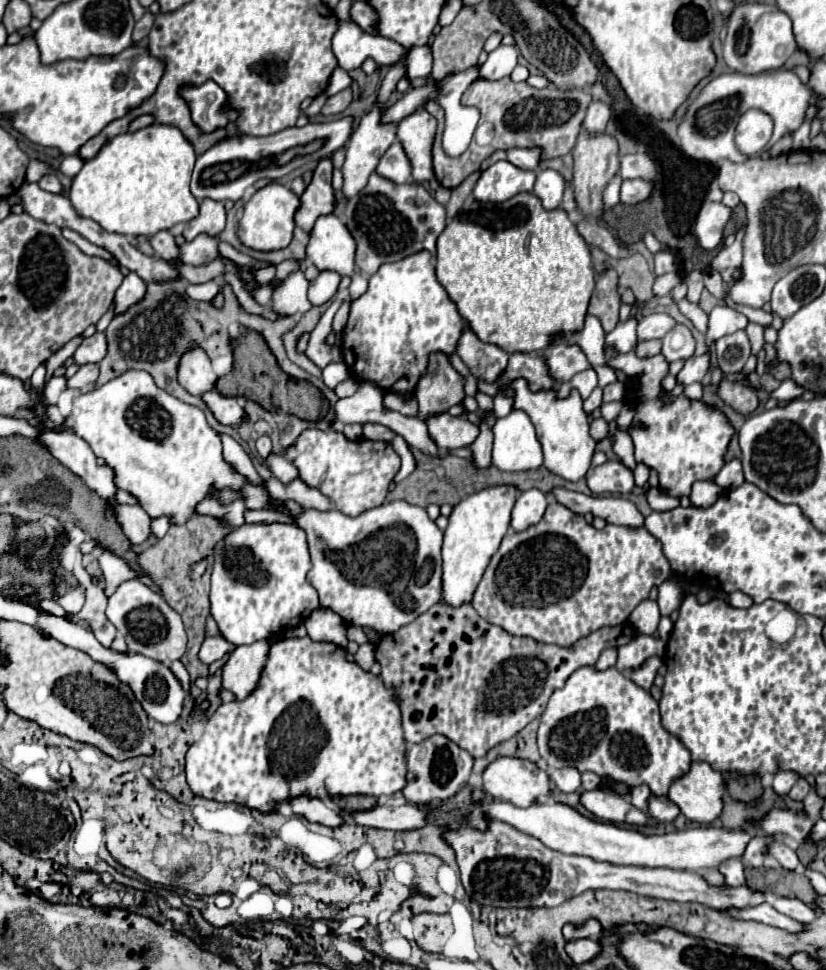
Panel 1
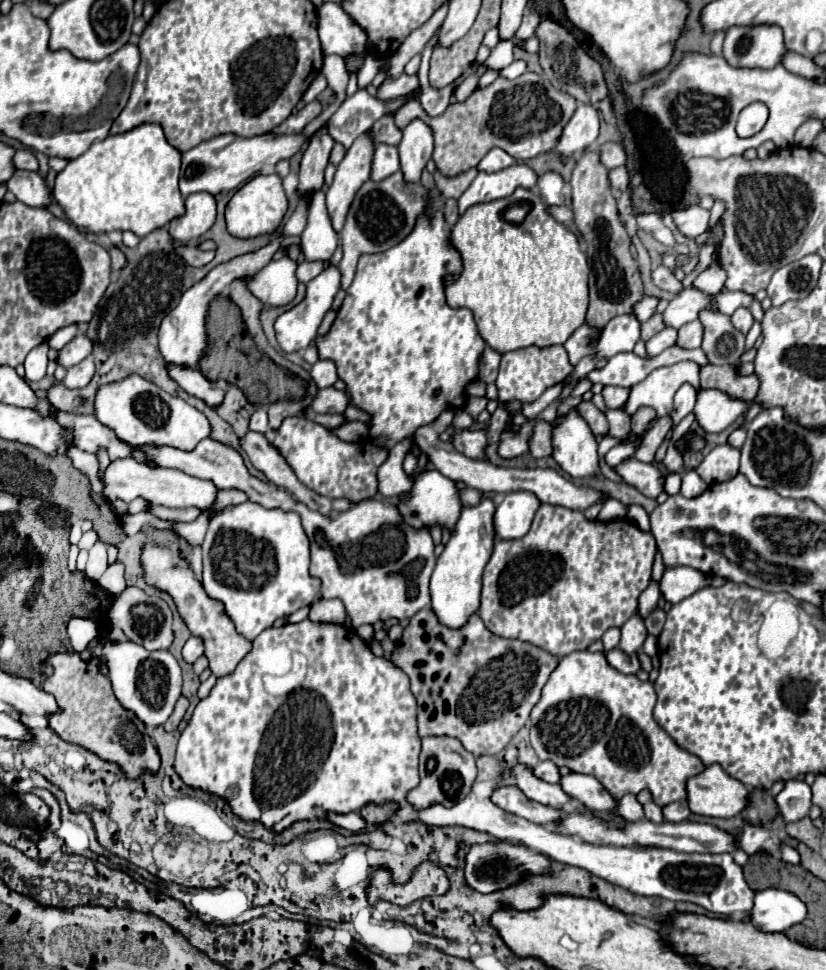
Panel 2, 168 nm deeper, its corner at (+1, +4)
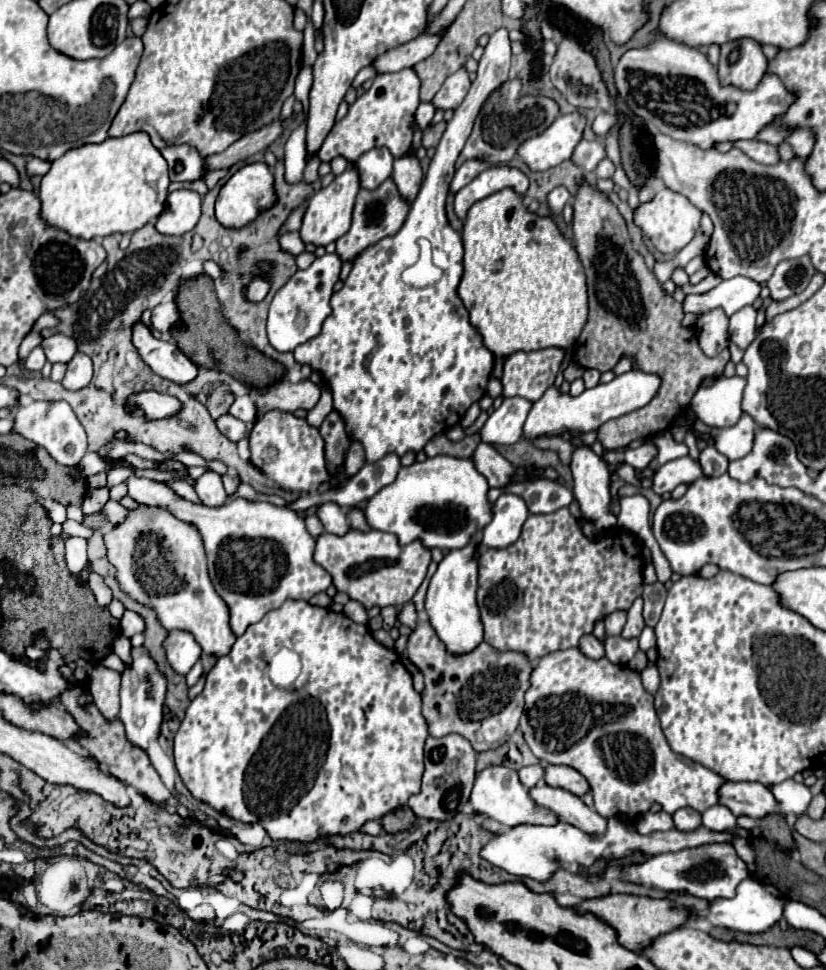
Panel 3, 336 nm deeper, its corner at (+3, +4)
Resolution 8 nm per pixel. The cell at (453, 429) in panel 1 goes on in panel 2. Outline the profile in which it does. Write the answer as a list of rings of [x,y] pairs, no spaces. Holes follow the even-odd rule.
[[[448,428],[450,436],[452,436],[452,442],[454,442],[454,448],[458,452],[462,452],[464,456],[468,458],[474,458],[474,460],[484,460],[486,454],[486,432],[484,430],[460,430],[460,432],[454,432],[452,428]]]

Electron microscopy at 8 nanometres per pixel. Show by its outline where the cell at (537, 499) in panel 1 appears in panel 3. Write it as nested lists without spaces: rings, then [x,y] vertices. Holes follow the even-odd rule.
[[[502,494],[492,508],[492,520],[482,530],[482,546],[506,548],[514,544],[528,518],[524,498],[516,494]]]

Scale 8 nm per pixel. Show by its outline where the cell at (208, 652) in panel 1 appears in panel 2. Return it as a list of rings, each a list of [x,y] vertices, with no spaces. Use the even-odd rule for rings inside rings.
[[[190,636],[182,648],[182,658],[188,664],[194,664],[204,654],[204,642],[198,636]]]

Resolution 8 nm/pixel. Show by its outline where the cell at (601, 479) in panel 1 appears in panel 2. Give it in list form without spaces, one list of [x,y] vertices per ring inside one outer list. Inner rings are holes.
[[[628,458],[616,470],[624,482],[638,488],[648,498],[658,498],[658,494],[664,492],[664,472],[654,464],[644,464],[636,458]]]

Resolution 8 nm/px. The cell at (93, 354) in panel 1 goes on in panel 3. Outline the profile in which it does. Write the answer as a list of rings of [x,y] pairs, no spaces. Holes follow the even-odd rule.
[[[54,334],[50,338],[44,338],[42,350],[46,352],[46,358],[50,364],[68,364],[78,352],[78,346],[74,338],[64,334]]]

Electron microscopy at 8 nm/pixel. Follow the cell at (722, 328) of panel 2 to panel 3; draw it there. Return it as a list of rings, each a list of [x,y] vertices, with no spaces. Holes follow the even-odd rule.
[[[706,312],[696,322],[696,336],[702,352],[710,358],[728,348],[728,316],[724,312]]]

